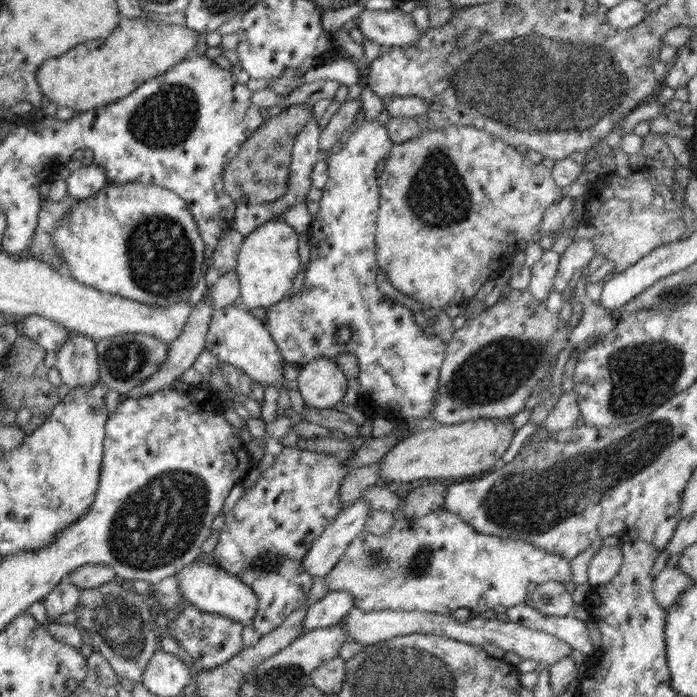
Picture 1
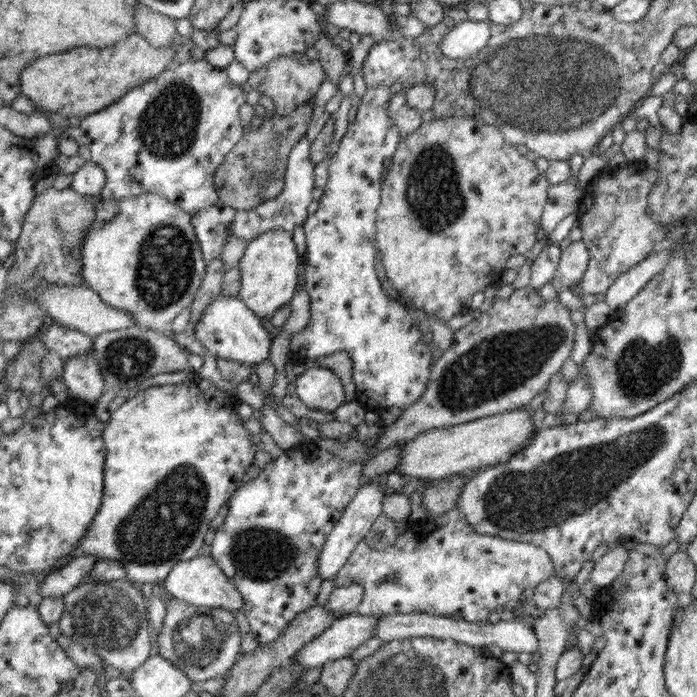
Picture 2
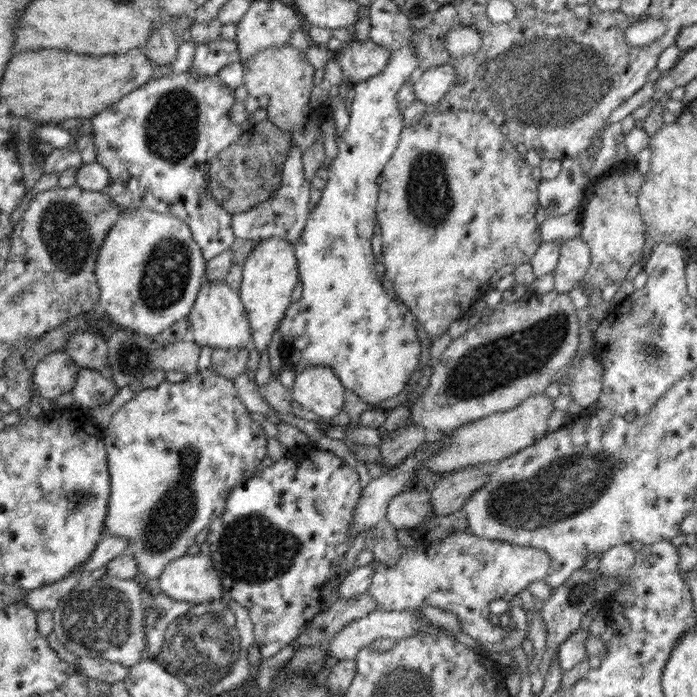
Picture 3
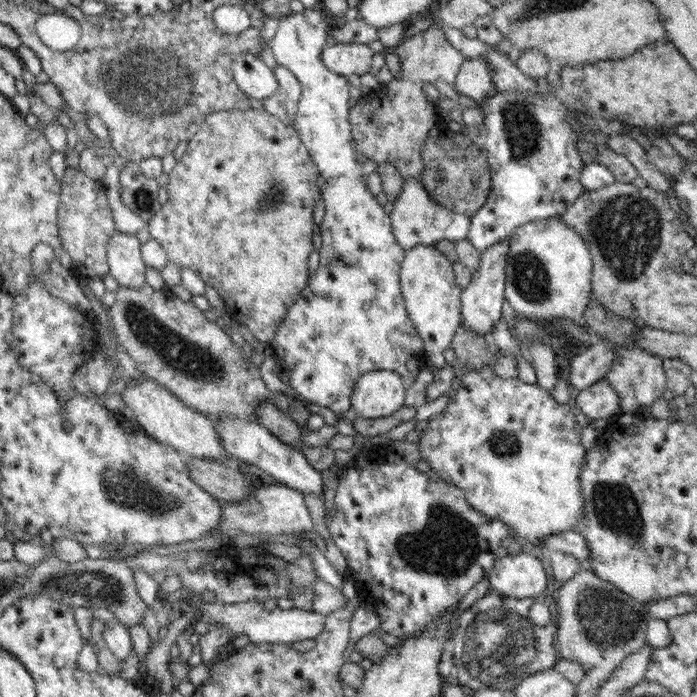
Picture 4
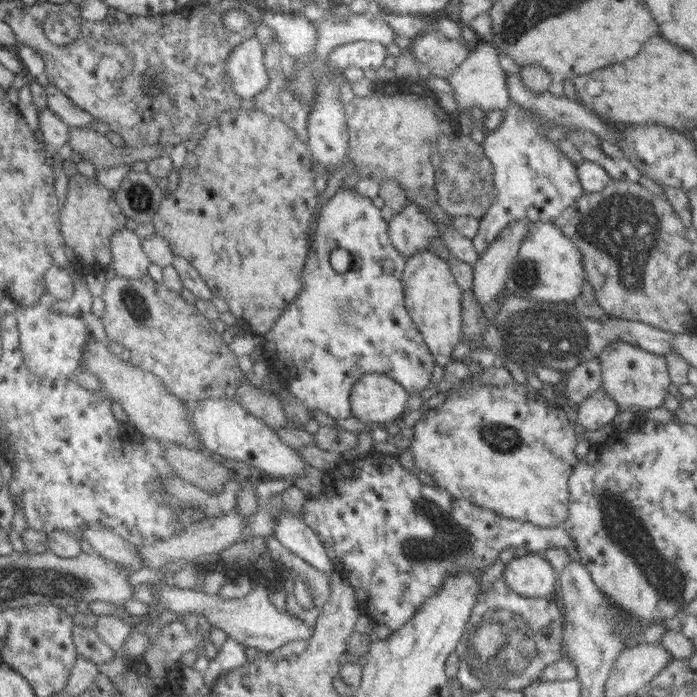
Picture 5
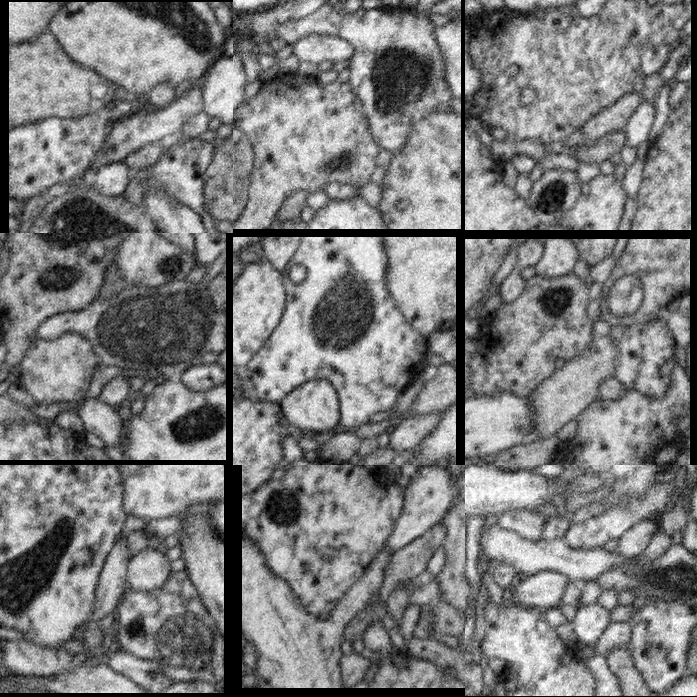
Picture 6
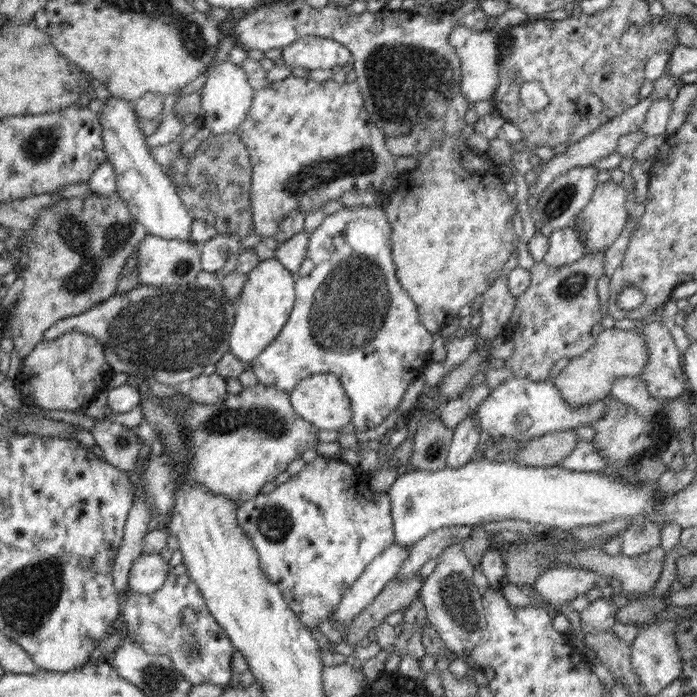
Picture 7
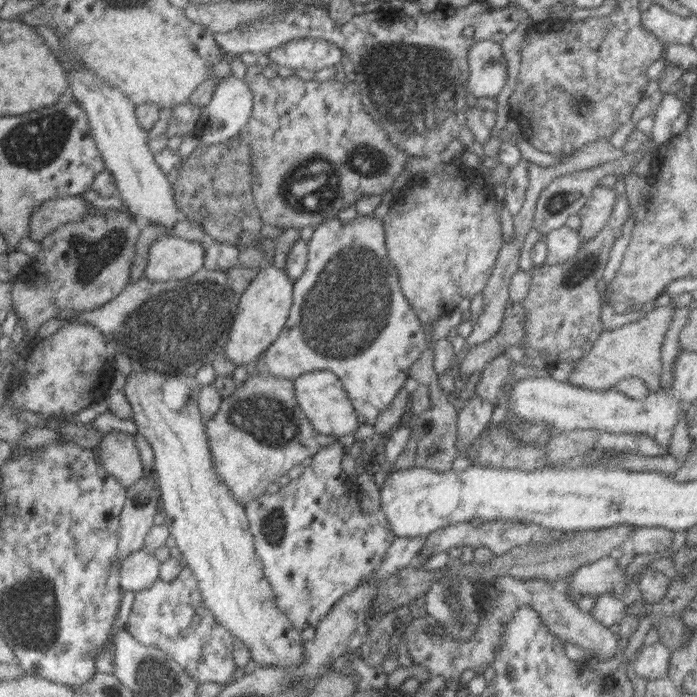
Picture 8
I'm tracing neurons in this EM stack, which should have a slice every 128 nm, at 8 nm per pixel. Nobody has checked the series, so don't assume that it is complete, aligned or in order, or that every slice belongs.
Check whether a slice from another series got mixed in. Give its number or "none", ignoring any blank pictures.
none

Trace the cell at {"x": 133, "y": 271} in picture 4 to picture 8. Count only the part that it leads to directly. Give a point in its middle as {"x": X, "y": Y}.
{"x": 563, "y": 244}

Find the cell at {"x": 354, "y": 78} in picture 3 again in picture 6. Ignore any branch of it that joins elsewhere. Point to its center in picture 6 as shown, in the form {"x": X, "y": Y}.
{"x": 315, "y": 48}

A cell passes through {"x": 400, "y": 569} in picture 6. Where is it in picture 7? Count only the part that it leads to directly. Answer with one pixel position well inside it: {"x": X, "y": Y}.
{"x": 438, "y": 541}

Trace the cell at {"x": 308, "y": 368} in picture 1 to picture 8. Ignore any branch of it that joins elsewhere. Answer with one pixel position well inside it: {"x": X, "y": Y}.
{"x": 321, "y": 396}

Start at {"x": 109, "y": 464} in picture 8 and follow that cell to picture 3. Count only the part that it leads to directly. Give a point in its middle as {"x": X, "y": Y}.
{"x": 92, "y": 390}

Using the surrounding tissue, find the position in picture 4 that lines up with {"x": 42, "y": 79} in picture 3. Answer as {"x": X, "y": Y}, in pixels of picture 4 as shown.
{"x": 654, "y": 79}

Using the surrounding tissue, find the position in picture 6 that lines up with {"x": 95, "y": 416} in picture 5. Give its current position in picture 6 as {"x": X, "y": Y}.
{"x": 593, "y": 423}

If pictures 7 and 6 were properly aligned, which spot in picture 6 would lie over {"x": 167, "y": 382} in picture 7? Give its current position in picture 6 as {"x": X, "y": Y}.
{"x": 161, "y": 376}

